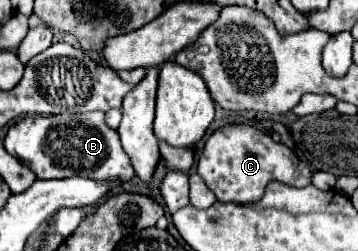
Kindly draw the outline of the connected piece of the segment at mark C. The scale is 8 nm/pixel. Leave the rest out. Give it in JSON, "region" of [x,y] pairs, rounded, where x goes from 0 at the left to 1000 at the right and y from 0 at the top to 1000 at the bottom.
{"region":[[[696,494],[628,502],[595,526],[550,645],[550,685],[612,805],[656,813],[701,813],[735,789],[751,725],[785,725],[818,749],[852,749],[869,733],[869,677],[852,645],[841,645],[796,574],[763,566],[746,526]]]}

